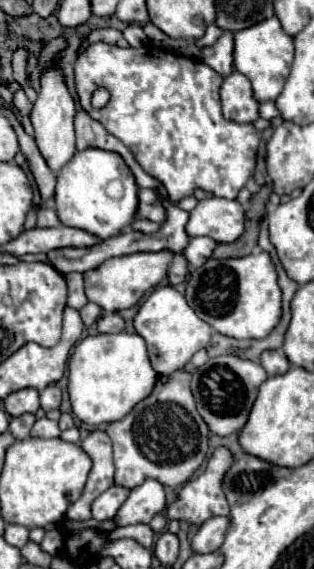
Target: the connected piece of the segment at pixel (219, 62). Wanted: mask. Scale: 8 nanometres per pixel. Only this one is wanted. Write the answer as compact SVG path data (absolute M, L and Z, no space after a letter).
M225 30L215 44L201 48L201 60L221 76L229 76L233 72L233 34Z

